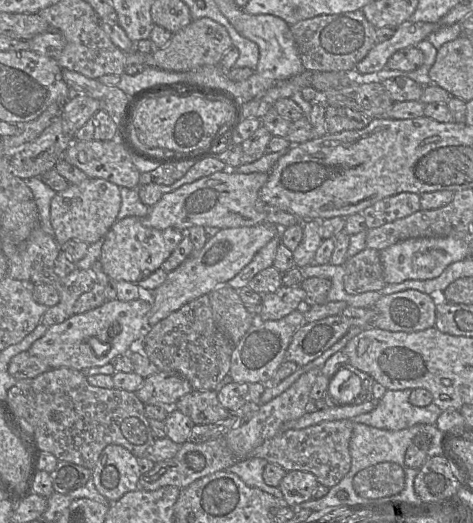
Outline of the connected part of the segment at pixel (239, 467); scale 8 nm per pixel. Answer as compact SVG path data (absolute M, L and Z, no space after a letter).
M248 458L244 461L237 462L226 470L240 477L246 485L261 489L276 497L281 503L281 507L283 507L286 504L279 487L269 486L263 479L263 471L268 463L269 462L263 458Z

